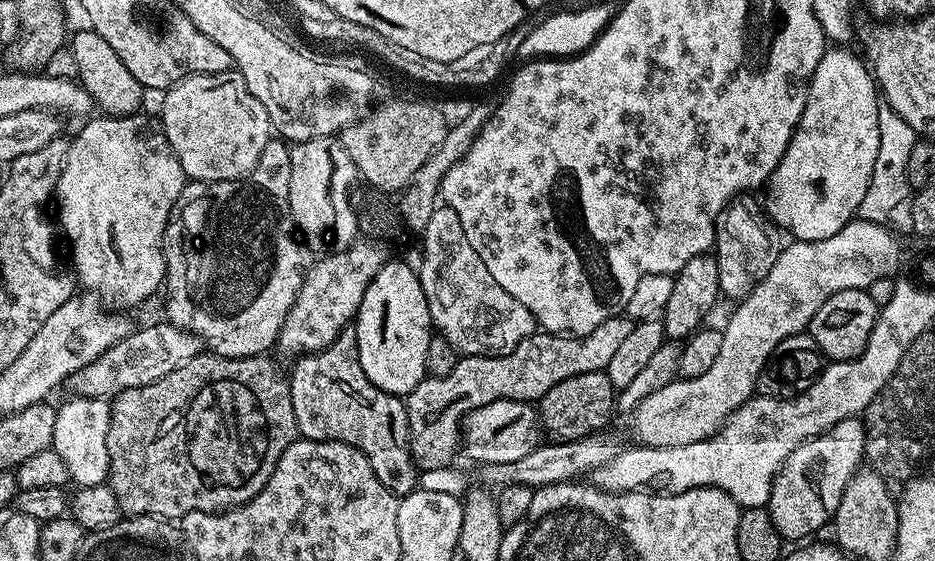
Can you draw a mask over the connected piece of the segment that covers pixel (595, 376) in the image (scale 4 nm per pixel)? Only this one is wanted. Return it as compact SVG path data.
M607 371L590 374L574 374L574 378L566 378L546 390L546 394L538 401L540 427L548 432L553 441L577 440L583 436L591 436L593 432L607 429L608 419L614 413L618 392L612 387Z

